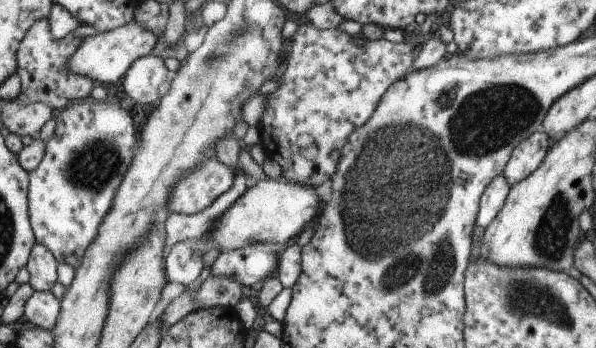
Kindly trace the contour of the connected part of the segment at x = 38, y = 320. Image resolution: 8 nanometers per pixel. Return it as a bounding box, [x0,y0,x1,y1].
[23,291,59,331]

